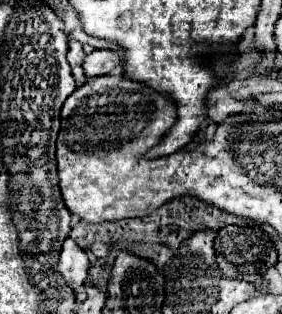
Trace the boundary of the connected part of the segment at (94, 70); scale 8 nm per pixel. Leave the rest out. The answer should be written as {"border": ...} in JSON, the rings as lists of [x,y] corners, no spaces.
{"border":[[[96,49],[85,56],[83,72],[87,78],[94,78],[110,74],[121,63],[122,59],[117,51]]]}

